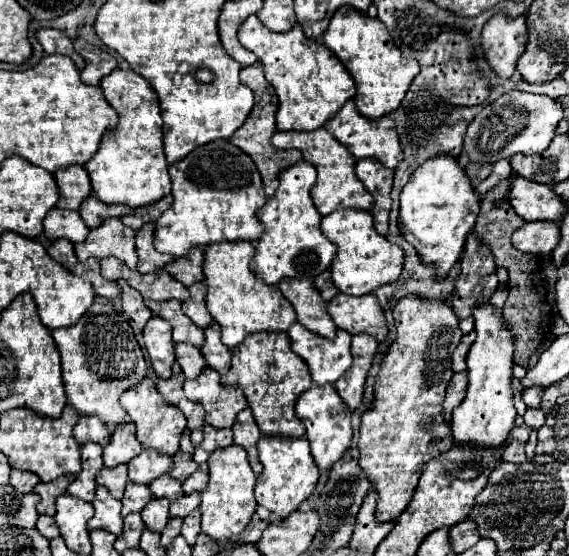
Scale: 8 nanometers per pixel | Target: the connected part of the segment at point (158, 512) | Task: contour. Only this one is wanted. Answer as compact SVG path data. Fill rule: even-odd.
M154 498L146 508L140 512L144 524L152 532L162 532L168 522L168 506L170 502L166 498Z

